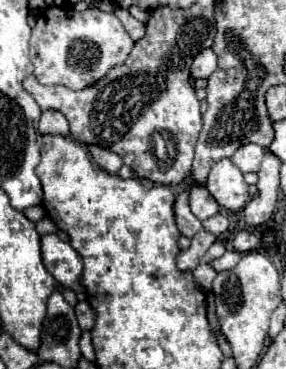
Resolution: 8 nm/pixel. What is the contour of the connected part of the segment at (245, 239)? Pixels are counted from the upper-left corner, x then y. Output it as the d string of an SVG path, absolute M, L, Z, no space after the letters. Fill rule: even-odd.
M244 230L244 232L238 232L238 234L234 236L232 246L234 246L238 252L250 252L250 250L256 250L256 248L258 248L258 238L256 238L252 232Z

